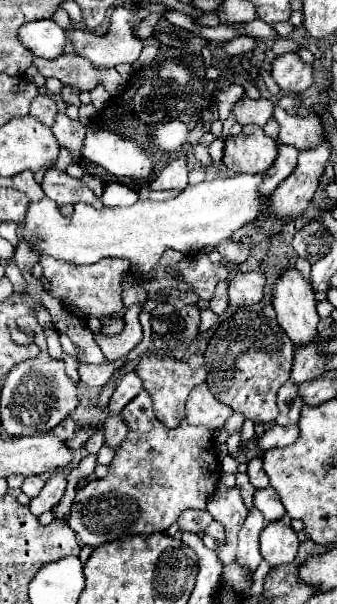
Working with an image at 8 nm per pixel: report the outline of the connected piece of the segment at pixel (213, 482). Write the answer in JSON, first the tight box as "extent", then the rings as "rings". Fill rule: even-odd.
{"extent":[67,383,232,549],"rings":[[[207,383],[189,393],[187,417],[175,429],[165,427],[153,415],[153,401],[147,391],[131,399],[121,411],[129,425],[129,435],[117,449],[107,477],[81,485],[67,517],[81,543],[95,549],[125,535],[159,533],[169,529],[183,509],[205,509],[219,481],[219,461],[213,455],[211,431],[221,427],[232,413],[231,407],[209,391]]]}

